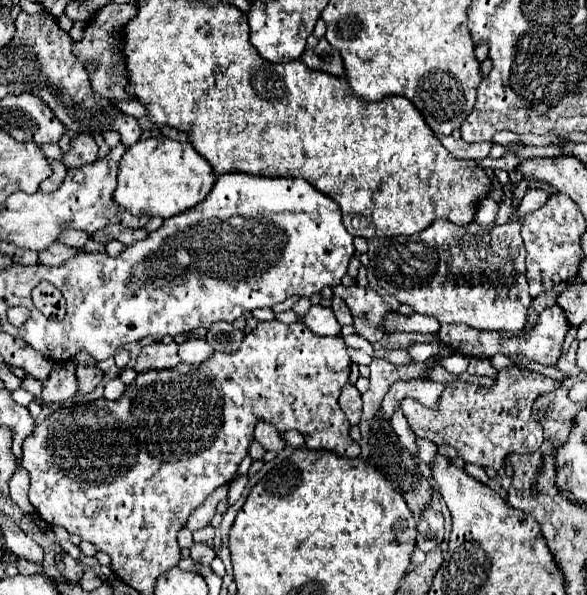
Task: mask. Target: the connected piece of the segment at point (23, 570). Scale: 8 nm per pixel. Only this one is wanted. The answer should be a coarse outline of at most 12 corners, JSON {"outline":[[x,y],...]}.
{"outline":[[19,560],[17,568],[23,575],[44,574],[42,565]]}

